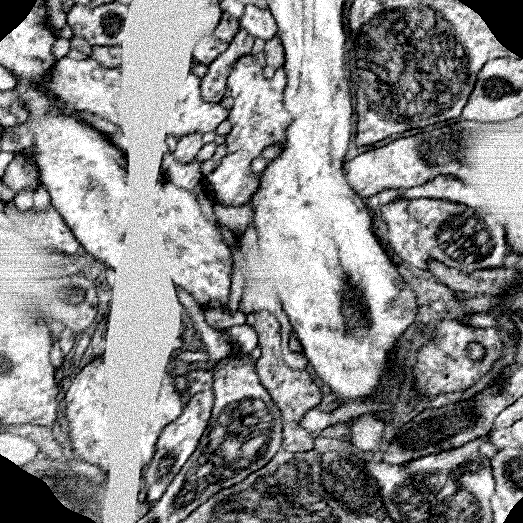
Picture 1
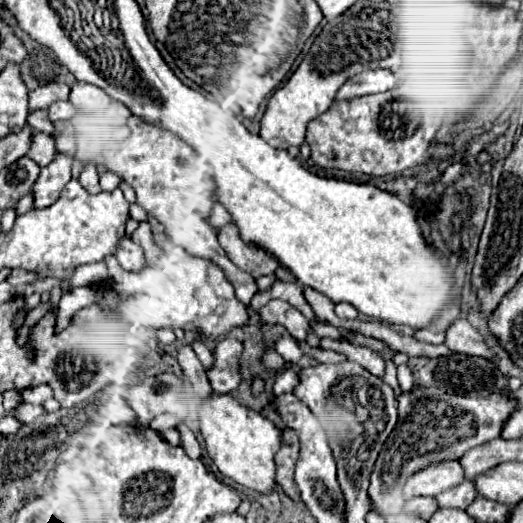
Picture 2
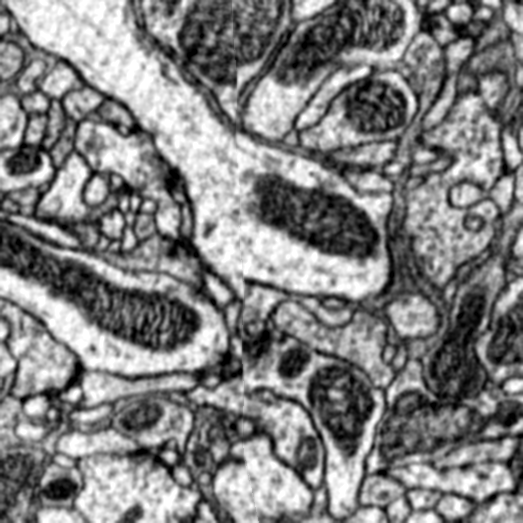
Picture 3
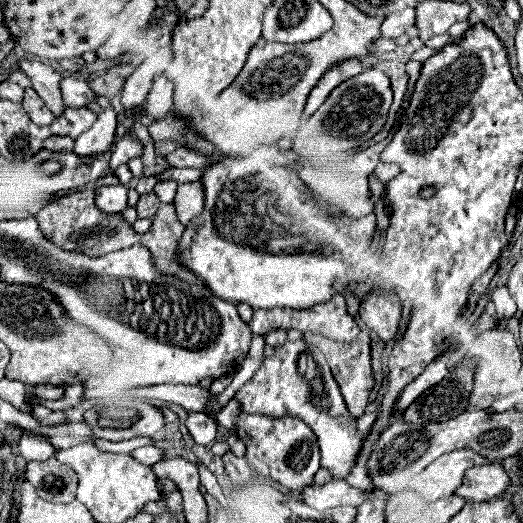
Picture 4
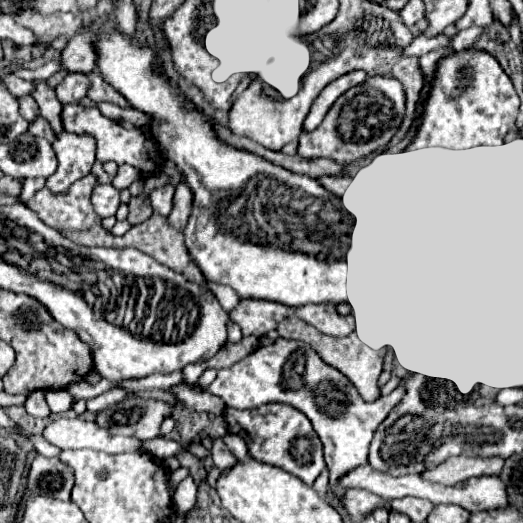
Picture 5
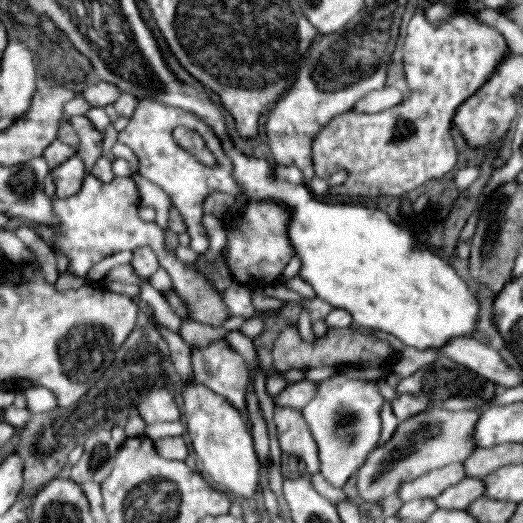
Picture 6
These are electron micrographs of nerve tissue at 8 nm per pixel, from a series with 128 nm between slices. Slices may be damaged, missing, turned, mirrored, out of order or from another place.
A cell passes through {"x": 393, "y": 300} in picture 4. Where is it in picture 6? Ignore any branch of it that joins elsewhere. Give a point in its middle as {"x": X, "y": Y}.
{"x": 478, "y": 357}

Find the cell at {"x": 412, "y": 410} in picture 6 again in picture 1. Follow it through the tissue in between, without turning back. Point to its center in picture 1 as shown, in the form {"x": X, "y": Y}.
{"x": 296, "y": 394}

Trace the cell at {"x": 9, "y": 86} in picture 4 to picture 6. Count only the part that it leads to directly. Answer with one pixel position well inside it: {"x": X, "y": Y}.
{"x": 79, "y": 106}

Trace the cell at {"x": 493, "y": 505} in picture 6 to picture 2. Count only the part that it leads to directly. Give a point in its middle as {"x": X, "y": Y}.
{"x": 485, "y": 511}

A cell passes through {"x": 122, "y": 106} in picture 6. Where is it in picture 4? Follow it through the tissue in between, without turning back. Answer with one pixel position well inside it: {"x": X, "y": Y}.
{"x": 111, "y": 85}

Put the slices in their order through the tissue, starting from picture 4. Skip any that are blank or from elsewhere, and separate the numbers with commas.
4, 5, 3, 1, 2, 6

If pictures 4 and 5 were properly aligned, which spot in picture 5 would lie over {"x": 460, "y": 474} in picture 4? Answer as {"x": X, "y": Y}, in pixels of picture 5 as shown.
{"x": 457, "y": 481}

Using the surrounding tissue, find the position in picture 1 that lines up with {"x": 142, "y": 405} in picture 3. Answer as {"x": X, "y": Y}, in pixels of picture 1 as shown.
{"x": 69, "y": 284}

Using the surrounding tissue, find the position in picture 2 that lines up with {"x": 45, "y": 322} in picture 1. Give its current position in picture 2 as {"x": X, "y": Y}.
{"x": 148, "y": 431}

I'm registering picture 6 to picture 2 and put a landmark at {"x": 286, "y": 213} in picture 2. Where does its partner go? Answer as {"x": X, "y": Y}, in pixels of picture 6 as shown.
{"x": 294, "y": 227}

